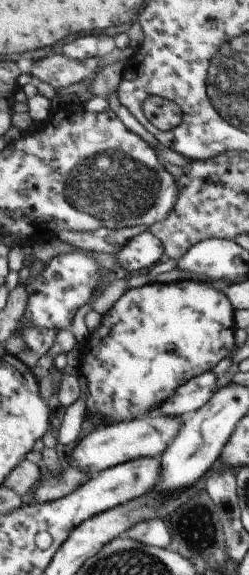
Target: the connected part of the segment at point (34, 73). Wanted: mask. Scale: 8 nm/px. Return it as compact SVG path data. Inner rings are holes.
M64 53L44 57L40 63L34 63L30 68L29 75L37 81L45 81L53 88L70 87L74 83L82 83L86 79L92 79L98 69L97 58L76 60L66 57Z

